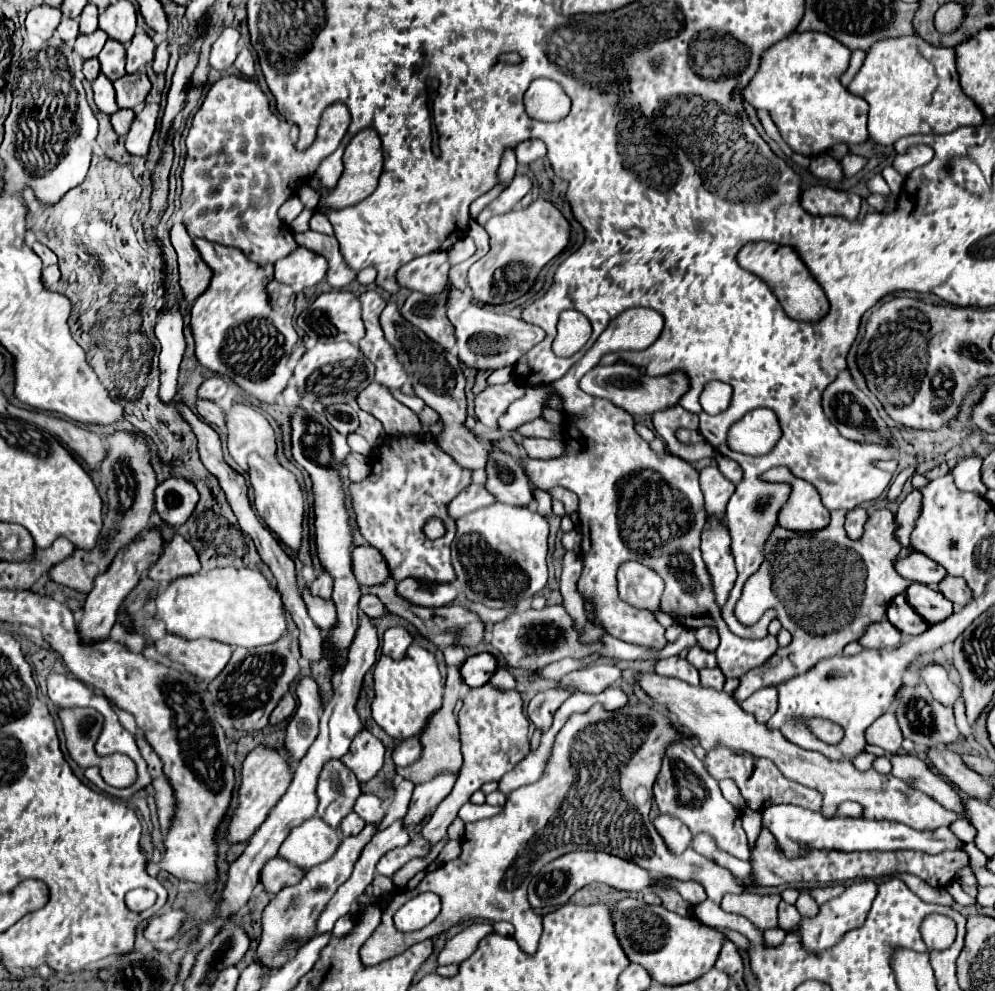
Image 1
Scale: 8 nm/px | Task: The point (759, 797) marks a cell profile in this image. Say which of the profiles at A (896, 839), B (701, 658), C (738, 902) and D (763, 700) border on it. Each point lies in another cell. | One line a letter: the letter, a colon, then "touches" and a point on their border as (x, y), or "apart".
A: touches (792, 804)
B: apart
C: apart
D: apart

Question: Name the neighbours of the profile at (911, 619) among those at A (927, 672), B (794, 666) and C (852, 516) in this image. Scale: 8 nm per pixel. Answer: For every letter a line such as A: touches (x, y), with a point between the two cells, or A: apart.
A: apart
B: touches (890, 603)
C: apart

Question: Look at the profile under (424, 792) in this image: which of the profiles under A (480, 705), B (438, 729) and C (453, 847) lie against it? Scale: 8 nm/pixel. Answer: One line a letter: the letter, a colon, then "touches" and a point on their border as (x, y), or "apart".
A: touches (449, 791)
B: touches (436, 776)
C: apart

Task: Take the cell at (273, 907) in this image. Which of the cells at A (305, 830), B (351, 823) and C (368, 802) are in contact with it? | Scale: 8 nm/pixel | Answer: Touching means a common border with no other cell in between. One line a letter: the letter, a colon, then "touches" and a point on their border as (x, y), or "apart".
A: touches (327, 859)
B: touches (355, 834)
C: touches (372, 822)

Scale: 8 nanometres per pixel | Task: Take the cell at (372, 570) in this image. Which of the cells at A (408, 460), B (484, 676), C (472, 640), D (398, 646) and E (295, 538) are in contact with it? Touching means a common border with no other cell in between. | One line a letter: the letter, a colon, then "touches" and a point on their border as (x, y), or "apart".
A: touches (383, 558)
B: apart
C: touches (376, 584)
D: apart
E: apart

